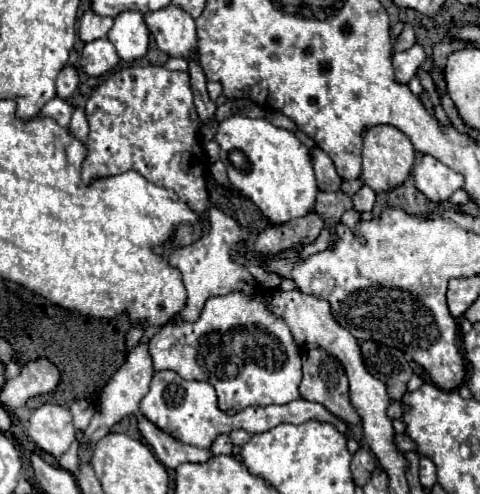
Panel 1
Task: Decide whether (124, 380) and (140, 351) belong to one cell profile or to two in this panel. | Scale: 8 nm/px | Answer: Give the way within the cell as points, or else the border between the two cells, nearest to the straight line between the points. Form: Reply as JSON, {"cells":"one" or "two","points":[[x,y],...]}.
{"cells":"one","points":[[136,366]]}

